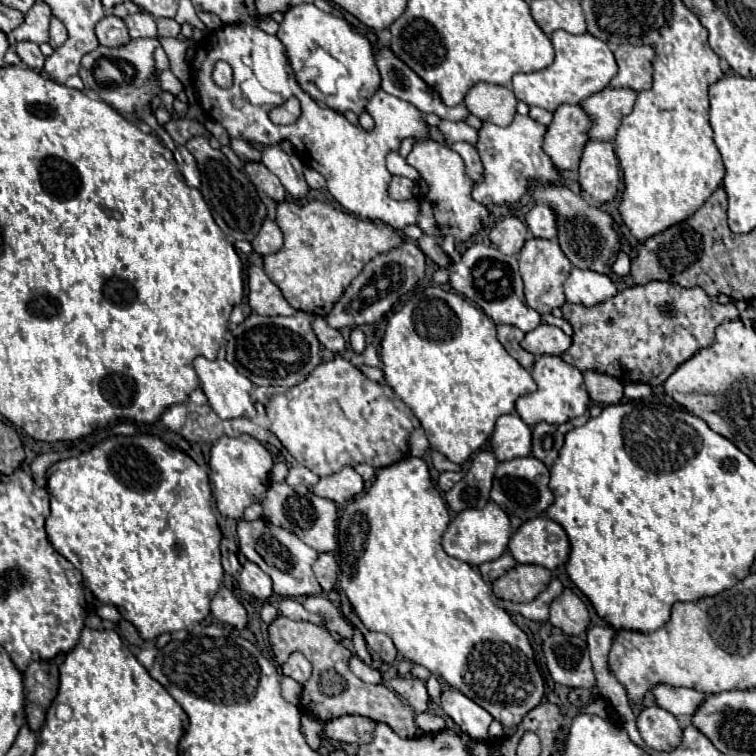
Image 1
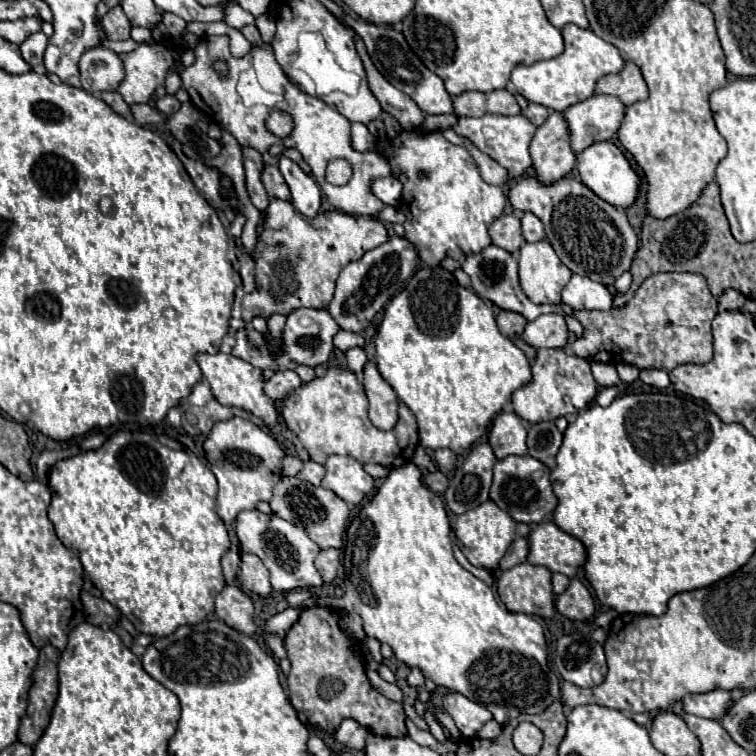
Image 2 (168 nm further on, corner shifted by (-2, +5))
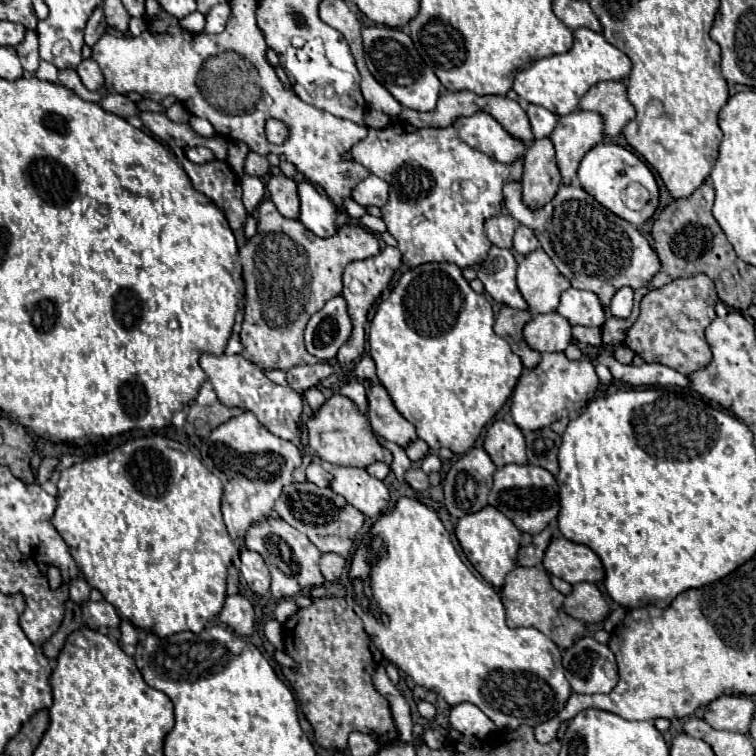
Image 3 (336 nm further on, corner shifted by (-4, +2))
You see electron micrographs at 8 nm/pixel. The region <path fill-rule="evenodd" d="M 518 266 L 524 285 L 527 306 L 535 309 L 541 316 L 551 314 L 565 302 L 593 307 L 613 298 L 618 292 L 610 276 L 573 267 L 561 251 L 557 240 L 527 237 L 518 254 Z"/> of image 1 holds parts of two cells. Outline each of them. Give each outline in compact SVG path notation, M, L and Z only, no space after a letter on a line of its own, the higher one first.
M527 237L526 243L518 254L518 266L527 306L535 309L541 316L551 314L553 309L563 306L566 302L564 283L571 274L573 265L561 251L557 240Z
M573 267L564 283L566 302L593 307L613 298L618 292L610 276Z

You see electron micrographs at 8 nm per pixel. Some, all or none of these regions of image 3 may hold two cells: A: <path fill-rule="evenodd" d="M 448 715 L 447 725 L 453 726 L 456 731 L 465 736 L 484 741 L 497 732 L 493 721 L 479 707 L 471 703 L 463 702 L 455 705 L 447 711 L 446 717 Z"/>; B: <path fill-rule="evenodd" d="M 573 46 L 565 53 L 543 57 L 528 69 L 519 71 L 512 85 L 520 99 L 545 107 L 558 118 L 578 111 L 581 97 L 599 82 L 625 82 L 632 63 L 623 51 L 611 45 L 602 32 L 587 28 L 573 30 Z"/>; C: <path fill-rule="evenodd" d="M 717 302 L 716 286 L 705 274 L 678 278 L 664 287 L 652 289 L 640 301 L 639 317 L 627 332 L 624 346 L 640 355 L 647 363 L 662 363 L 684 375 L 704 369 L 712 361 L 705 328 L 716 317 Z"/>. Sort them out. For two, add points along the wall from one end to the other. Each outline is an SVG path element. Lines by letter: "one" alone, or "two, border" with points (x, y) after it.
A: one
B: one
C: one

